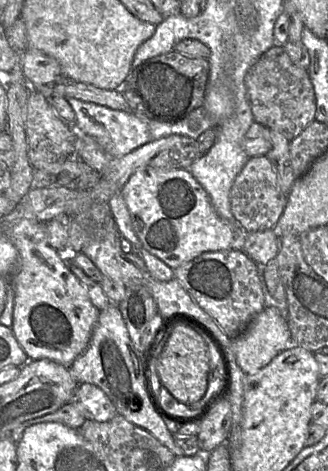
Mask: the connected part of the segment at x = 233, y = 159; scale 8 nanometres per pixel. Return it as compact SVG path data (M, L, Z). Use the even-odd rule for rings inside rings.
M218 135L207 153L187 168L207 192L217 214L230 224L238 223L231 211L230 189L246 160L240 142L227 141Z

